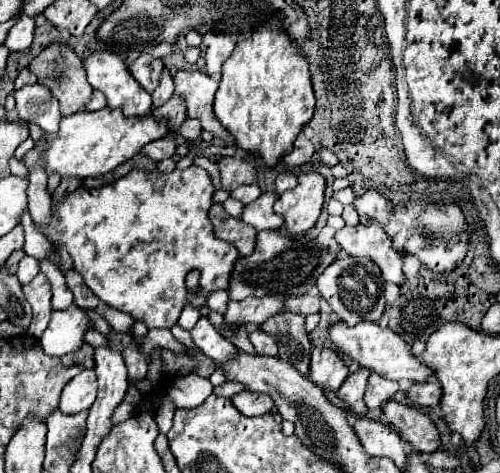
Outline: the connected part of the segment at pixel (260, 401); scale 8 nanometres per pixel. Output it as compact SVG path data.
M240 392L236 398L232 398L232 404L244 414L244 416L262 416L272 412L274 402L268 398L268 394L256 394L256 392Z

